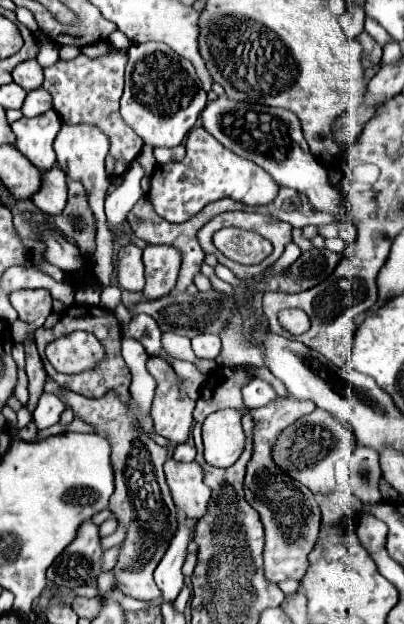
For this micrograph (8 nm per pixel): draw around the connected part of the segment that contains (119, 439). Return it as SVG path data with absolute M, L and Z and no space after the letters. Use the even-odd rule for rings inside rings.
M67 390L65 402L75 416L93 424L97 434L107 436L113 448L111 462L115 470L115 492L109 500L109 510L127 526L127 538L123 542L119 562L113 568L119 590L135 600L157 602L161 600L161 590L157 590L157 584L153 582L153 568L163 558L177 528L177 508L163 474L163 464L173 456L173 448L161 448L149 436L139 432L133 426L133 418L129 418L127 404L121 402L117 392L109 390L103 398L91 400Z

